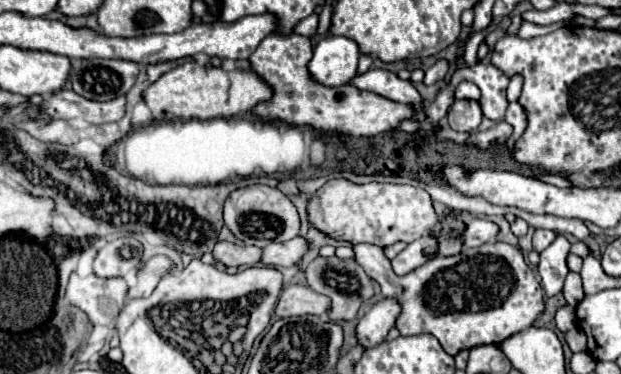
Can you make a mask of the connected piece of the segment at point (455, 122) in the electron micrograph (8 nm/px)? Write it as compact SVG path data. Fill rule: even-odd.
M455 100L449 108L449 126L457 132L475 132L483 120L477 100Z

